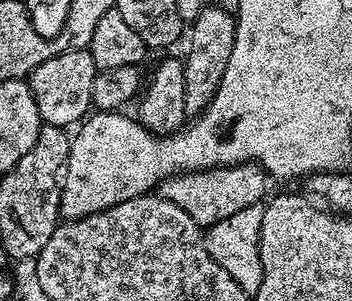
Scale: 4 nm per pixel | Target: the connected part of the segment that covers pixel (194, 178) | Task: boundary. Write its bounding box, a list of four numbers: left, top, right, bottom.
[158,162,269,228]

